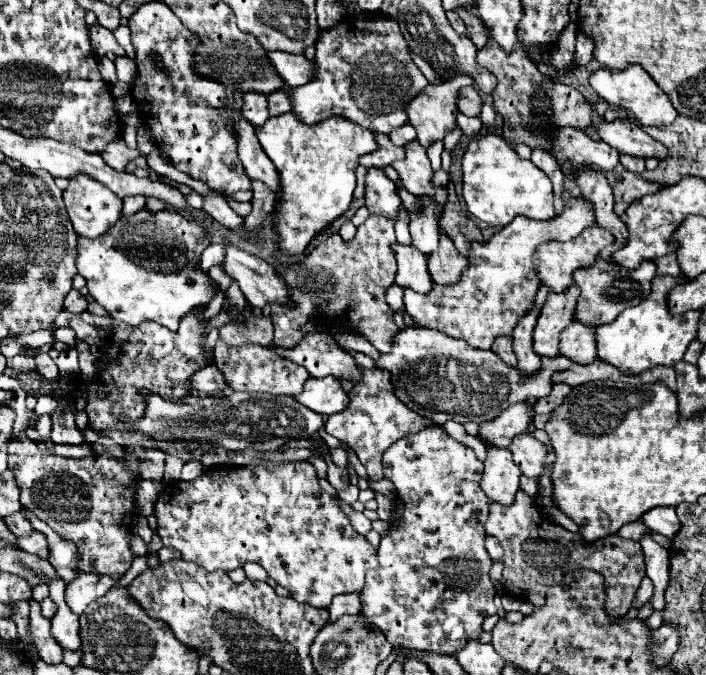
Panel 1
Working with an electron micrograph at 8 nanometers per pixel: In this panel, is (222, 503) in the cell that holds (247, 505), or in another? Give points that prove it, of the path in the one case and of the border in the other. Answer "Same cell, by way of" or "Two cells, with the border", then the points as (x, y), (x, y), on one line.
Same cell, by way of (234, 498)

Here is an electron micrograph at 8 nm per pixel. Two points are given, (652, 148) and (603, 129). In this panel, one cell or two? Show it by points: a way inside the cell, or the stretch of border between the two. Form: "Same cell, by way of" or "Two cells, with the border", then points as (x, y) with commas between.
Same cell, by way of (644, 149)

